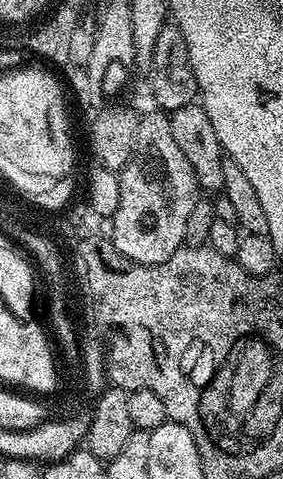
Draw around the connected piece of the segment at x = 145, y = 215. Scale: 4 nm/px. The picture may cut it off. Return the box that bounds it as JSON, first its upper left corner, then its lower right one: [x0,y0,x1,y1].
[110,111,198,265]

